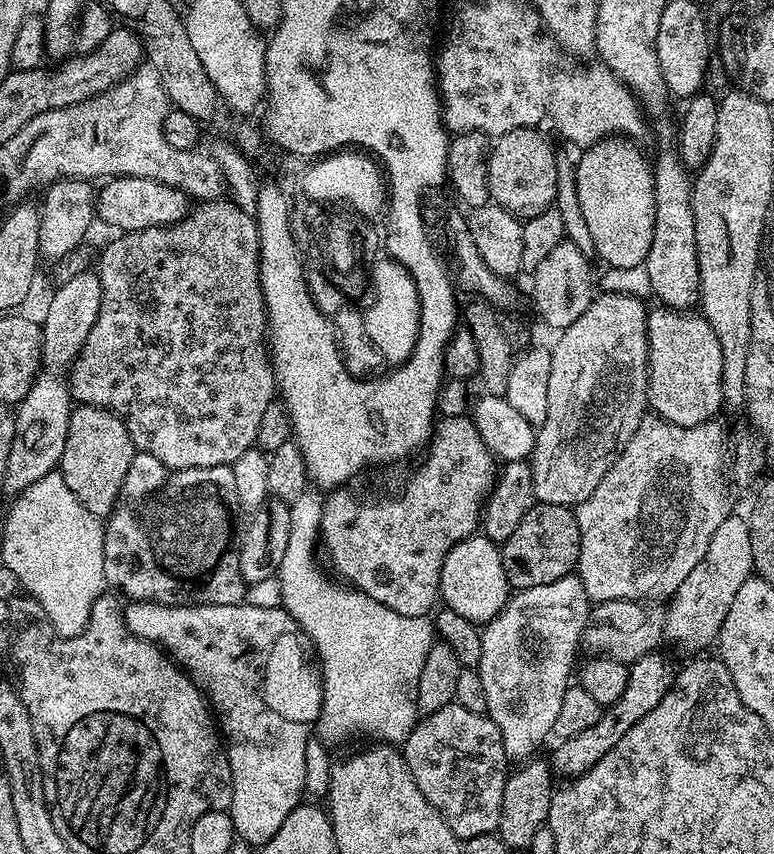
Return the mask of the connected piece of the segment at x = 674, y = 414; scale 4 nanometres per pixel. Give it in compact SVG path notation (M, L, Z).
M653 307L648 314L648 408L666 422L693 428L713 419L716 411L721 411L723 401L722 346L718 344L718 334L714 334L710 322L706 322L703 314L692 310Z

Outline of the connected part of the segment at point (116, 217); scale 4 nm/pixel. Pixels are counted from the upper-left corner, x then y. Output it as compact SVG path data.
M118 176L99 185L95 193L95 215L121 233L146 230L154 226L178 224L190 211L190 197L182 190L154 182L150 178Z

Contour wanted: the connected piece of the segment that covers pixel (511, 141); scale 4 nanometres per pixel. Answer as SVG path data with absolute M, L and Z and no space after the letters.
M519 128L495 137L488 153L488 195L511 216L527 218L555 205L558 157L552 144L536 128Z

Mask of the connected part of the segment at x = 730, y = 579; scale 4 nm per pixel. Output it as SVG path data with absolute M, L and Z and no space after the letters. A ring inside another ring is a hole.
M730 514L718 526L707 552L690 575L669 599L664 615L664 637L682 644L686 650L698 650L717 641L726 613L743 582L753 575L752 545L747 519Z

